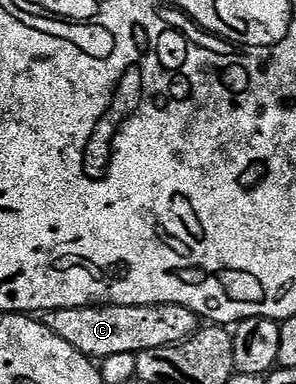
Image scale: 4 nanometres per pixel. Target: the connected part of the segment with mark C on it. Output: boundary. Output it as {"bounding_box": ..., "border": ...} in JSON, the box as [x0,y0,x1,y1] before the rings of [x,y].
{"bounding_box":[42,306,201,360],"border":[[[83,306],[82,308],[58,308],[57,310],[43,311],[42,321],[54,336],[62,336],[66,344],[78,348],[87,358],[99,360],[106,356],[119,356],[121,352],[131,354],[141,354],[150,348],[162,348],[163,346],[173,346],[179,342],[184,342],[188,338],[193,338],[197,330],[201,329],[201,319],[197,318],[190,308],[181,306]]]}

